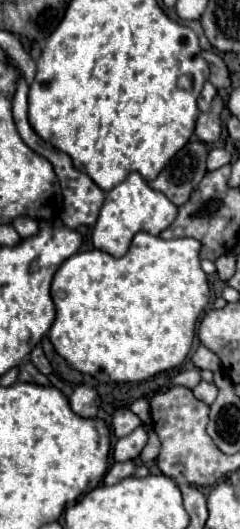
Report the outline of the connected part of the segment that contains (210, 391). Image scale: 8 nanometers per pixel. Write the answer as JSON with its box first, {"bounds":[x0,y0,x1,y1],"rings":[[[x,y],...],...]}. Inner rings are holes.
{"bounds":[193,380,217,404],"rings":[[[201,380],[195,388],[193,388],[193,394],[197,398],[201,398],[205,404],[211,404],[215,398],[217,398],[217,386],[213,382],[205,382]]]}

